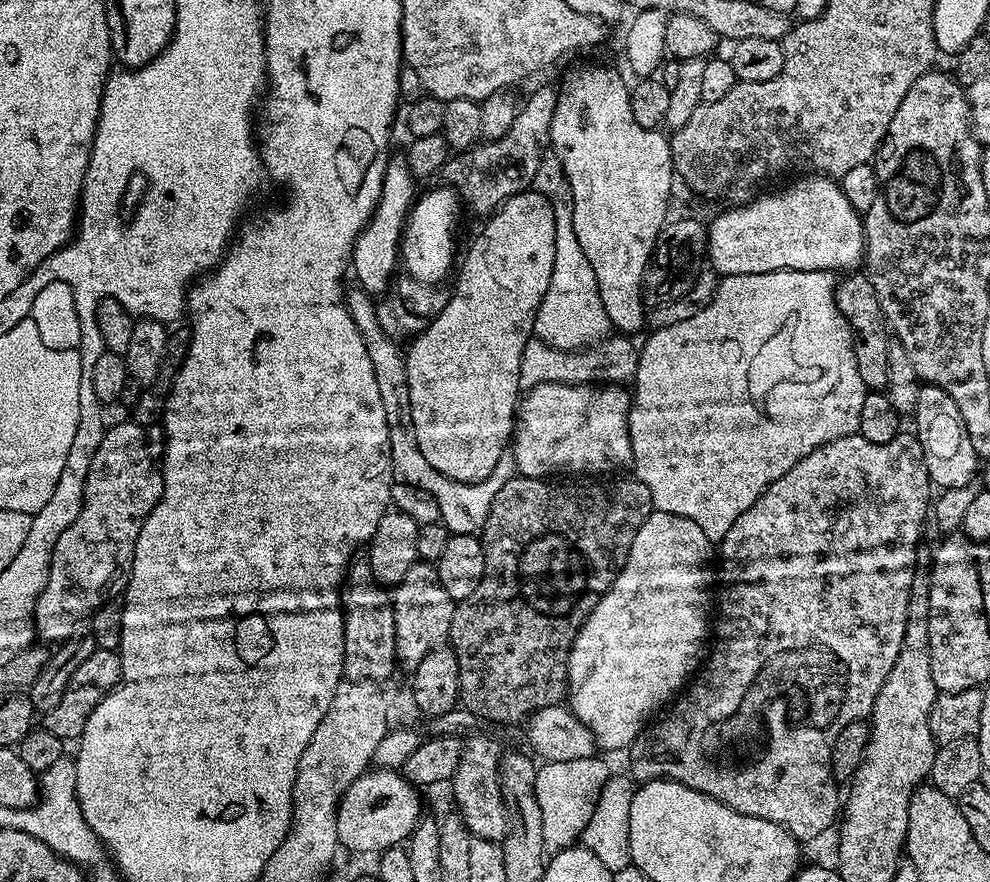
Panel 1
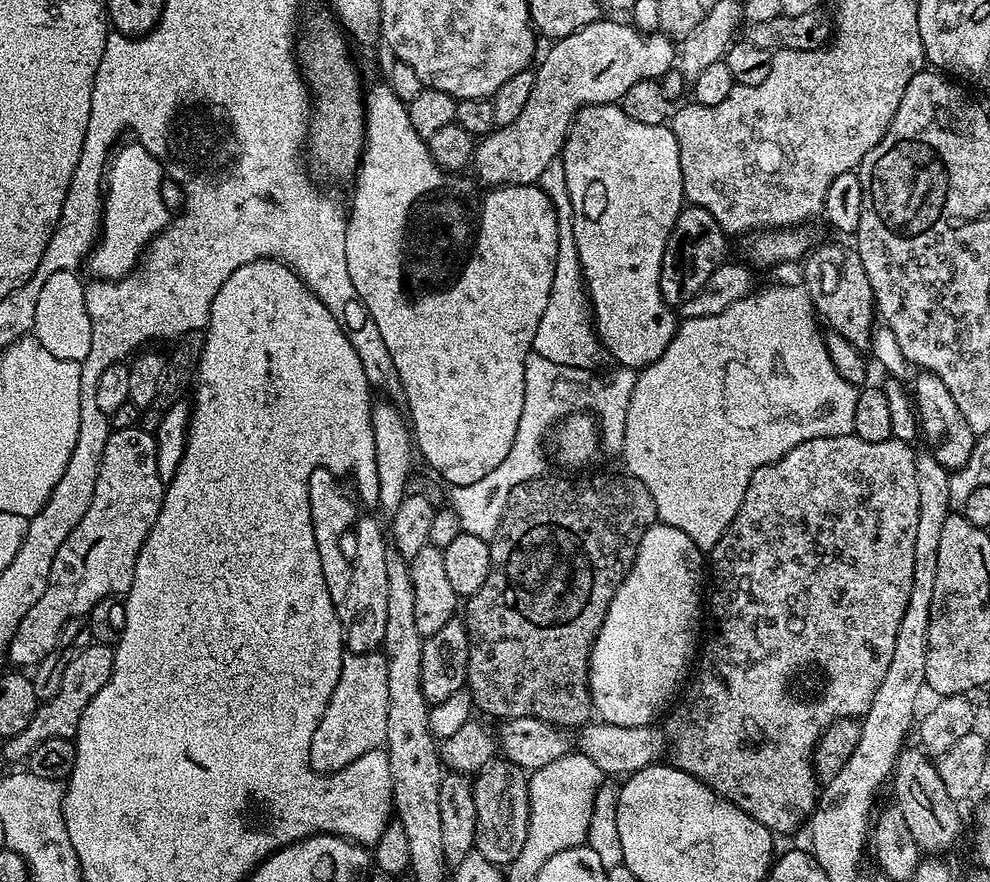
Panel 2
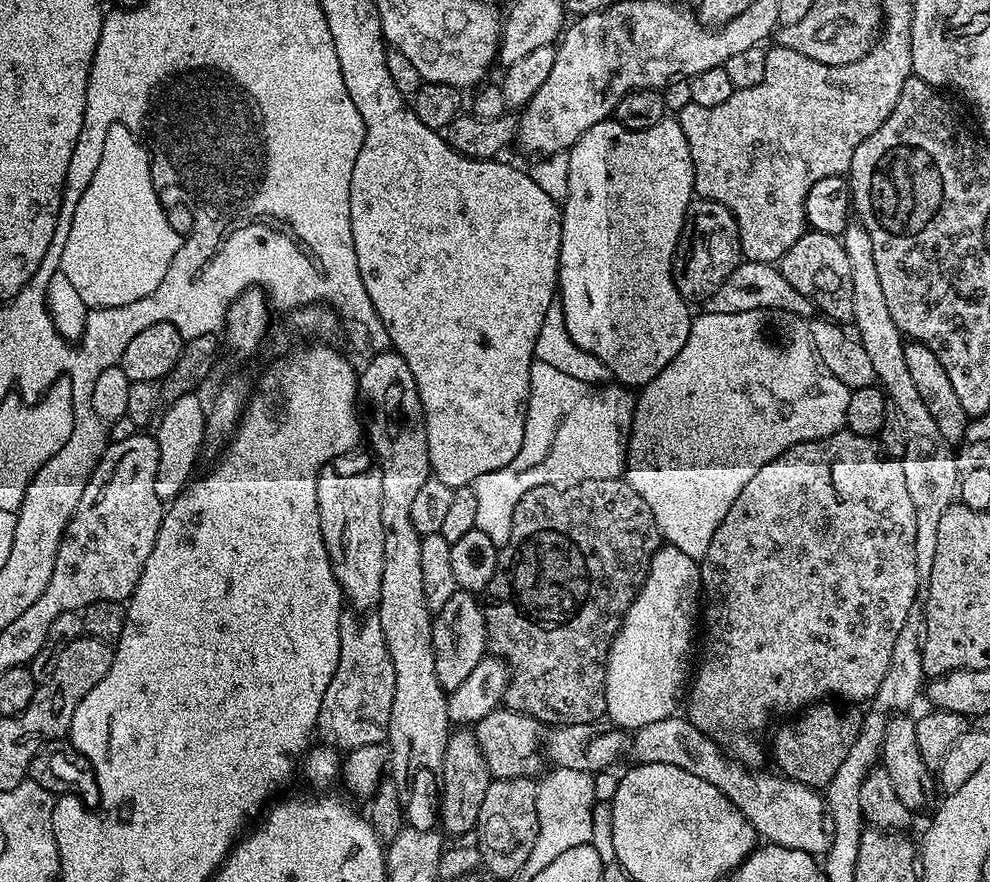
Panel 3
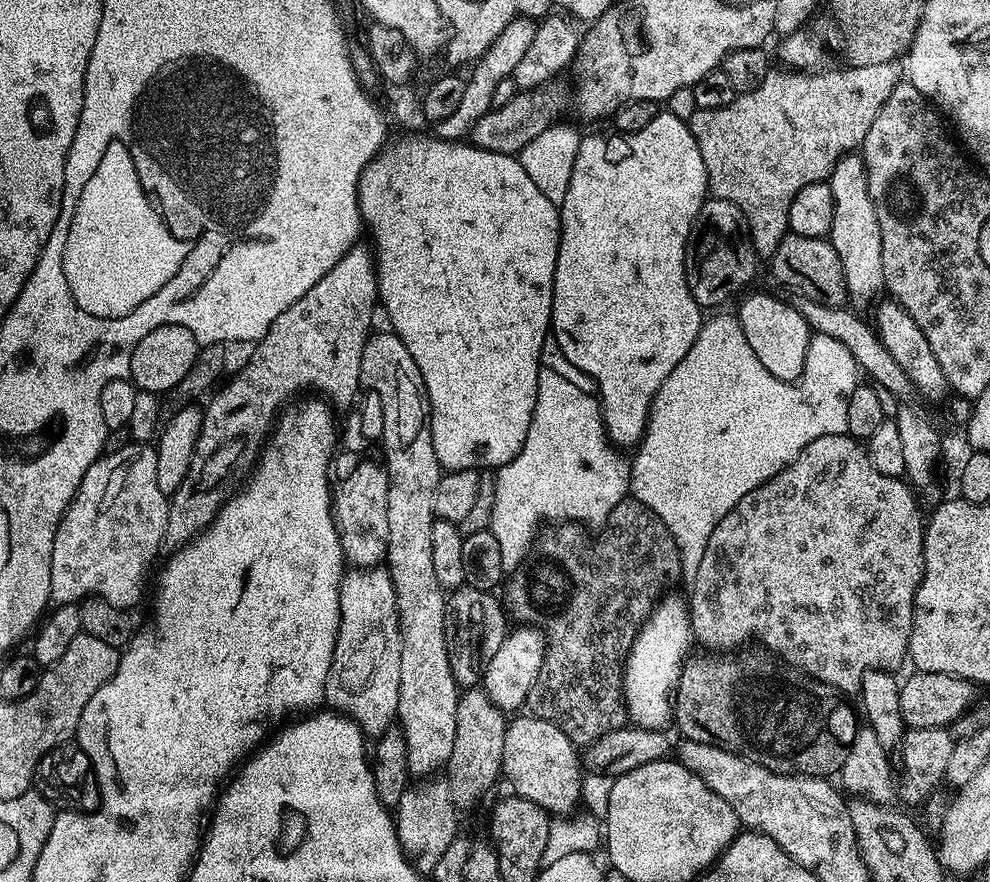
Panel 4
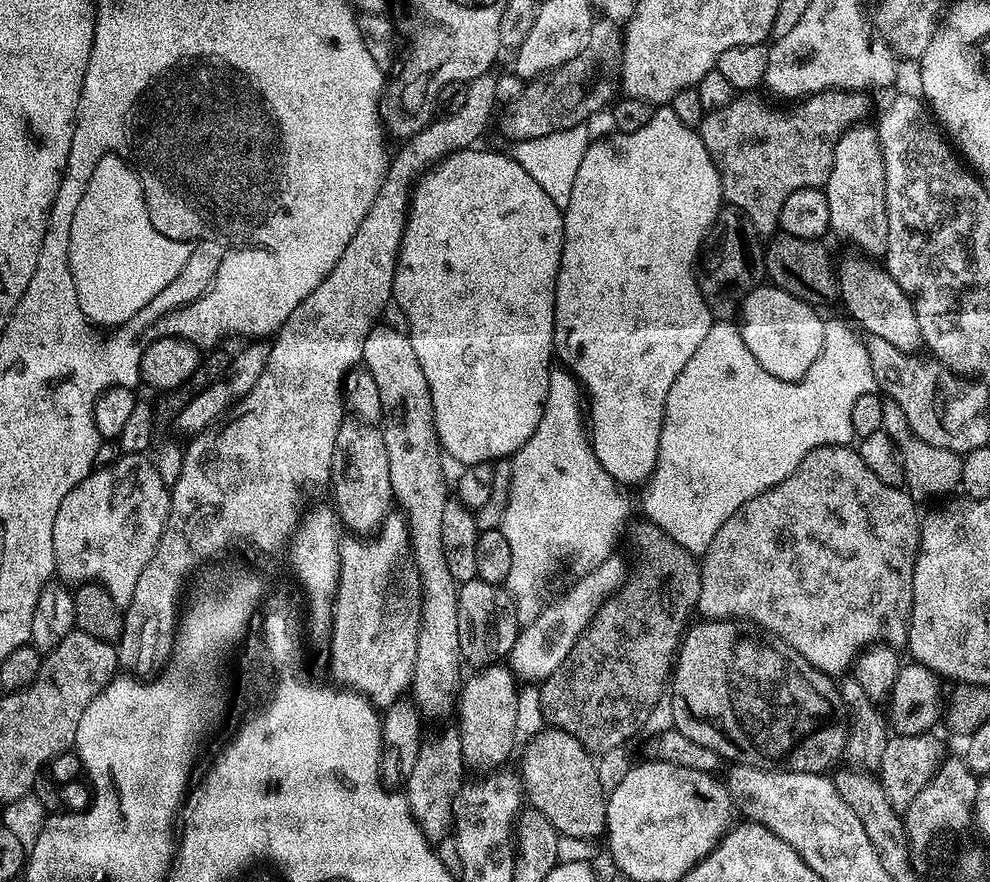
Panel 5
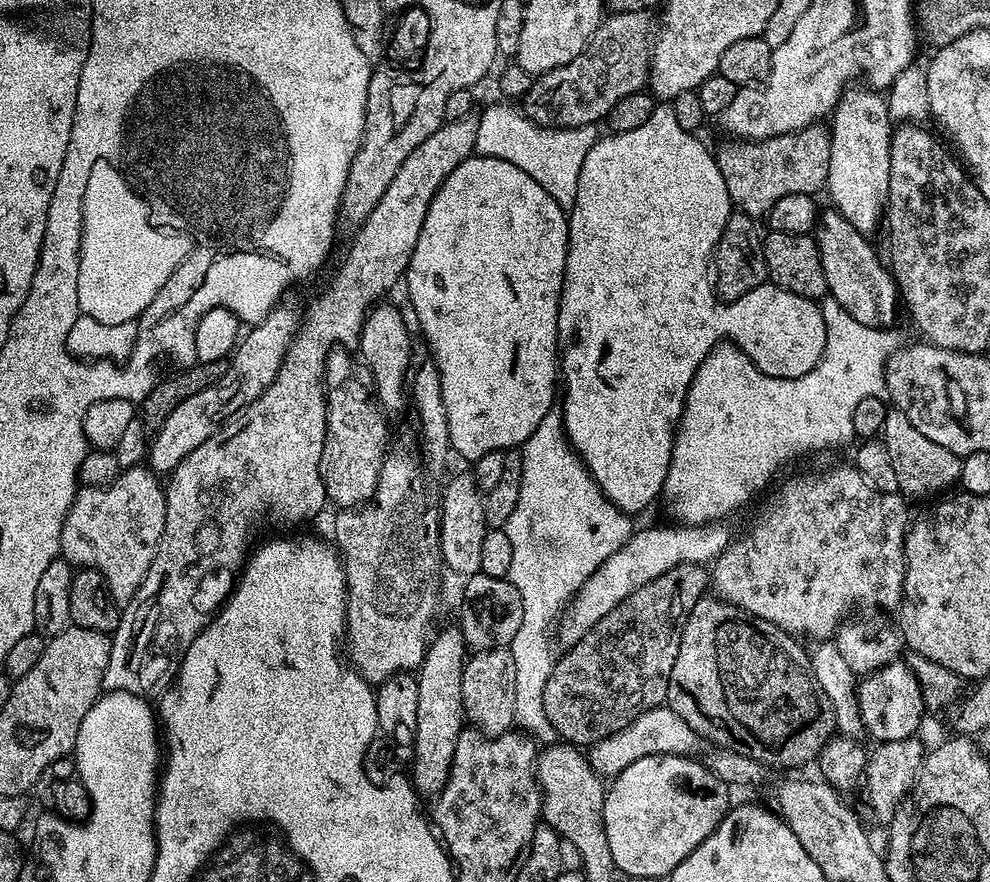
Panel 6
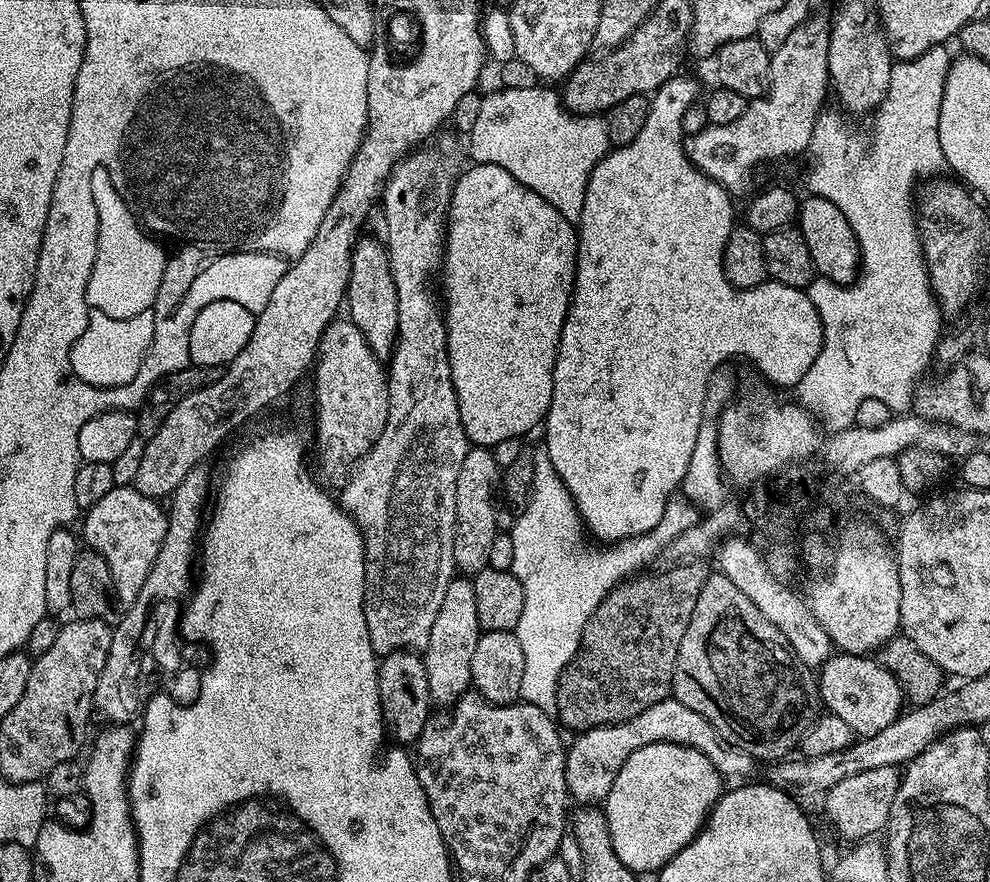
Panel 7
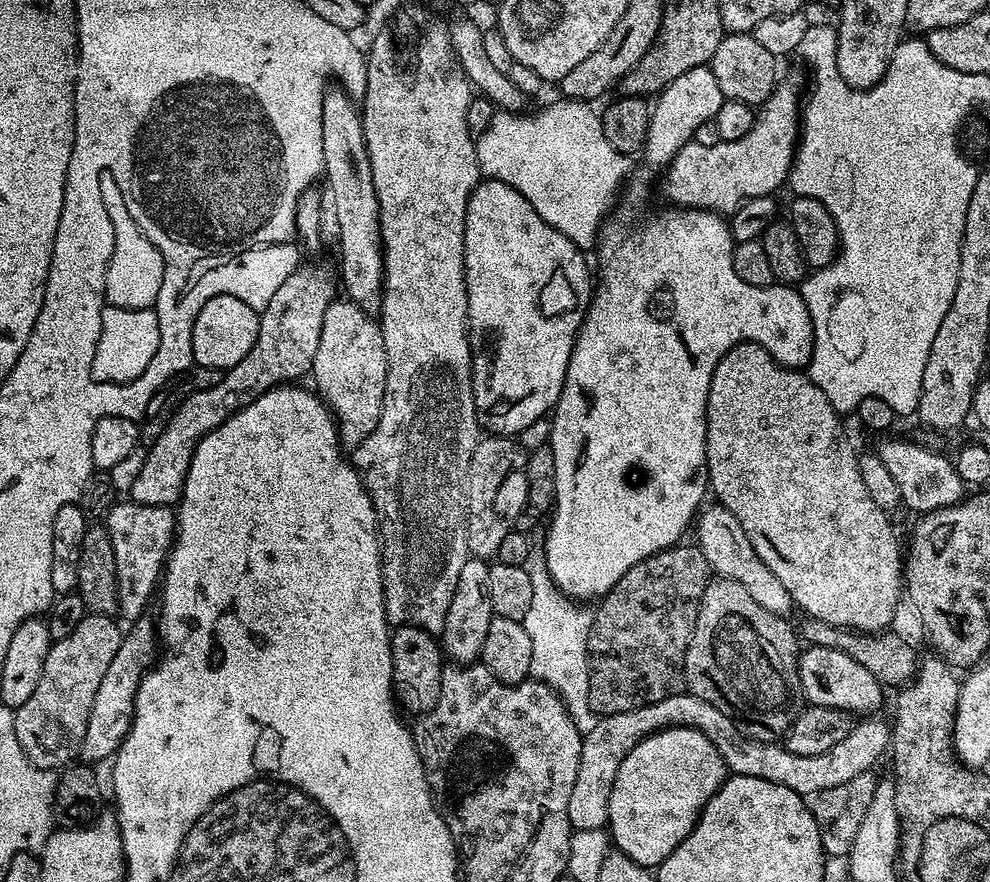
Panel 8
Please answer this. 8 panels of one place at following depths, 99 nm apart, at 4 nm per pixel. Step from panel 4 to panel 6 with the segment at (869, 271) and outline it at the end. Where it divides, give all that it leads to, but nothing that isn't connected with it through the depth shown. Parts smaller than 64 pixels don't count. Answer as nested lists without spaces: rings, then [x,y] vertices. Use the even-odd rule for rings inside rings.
[[[849,86],[840,95],[831,120],[828,142],[830,170],[826,185],[826,193],[832,199],[829,200],[831,207],[840,212],[854,230],[872,234],[879,224],[881,227],[888,203],[894,121],[888,112],[887,99],[871,87]]]

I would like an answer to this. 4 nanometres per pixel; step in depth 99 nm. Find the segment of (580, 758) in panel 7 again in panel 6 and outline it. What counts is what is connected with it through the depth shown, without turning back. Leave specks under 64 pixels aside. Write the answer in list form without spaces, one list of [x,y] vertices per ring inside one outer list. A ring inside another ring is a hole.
[[[661,706],[646,710],[626,726],[605,740],[591,745],[586,755],[590,766],[601,778],[614,778],[630,766],[630,762],[638,762],[638,758],[650,758],[651,756],[689,756],[701,751],[701,733],[691,728],[678,716],[674,709]]]

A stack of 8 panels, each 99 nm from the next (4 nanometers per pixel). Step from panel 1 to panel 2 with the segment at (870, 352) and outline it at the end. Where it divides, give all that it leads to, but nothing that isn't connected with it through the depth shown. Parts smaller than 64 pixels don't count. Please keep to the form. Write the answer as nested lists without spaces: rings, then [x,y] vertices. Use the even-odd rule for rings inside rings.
[[[844,244],[813,247],[803,264],[802,287],[808,291],[817,317],[852,346],[861,350],[871,349],[872,334],[878,327],[876,299],[874,290],[870,290],[870,278],[866,278],[866,266],[862,266],[862,258],[858,258],[855,247],[848,245],[847,248]]]

